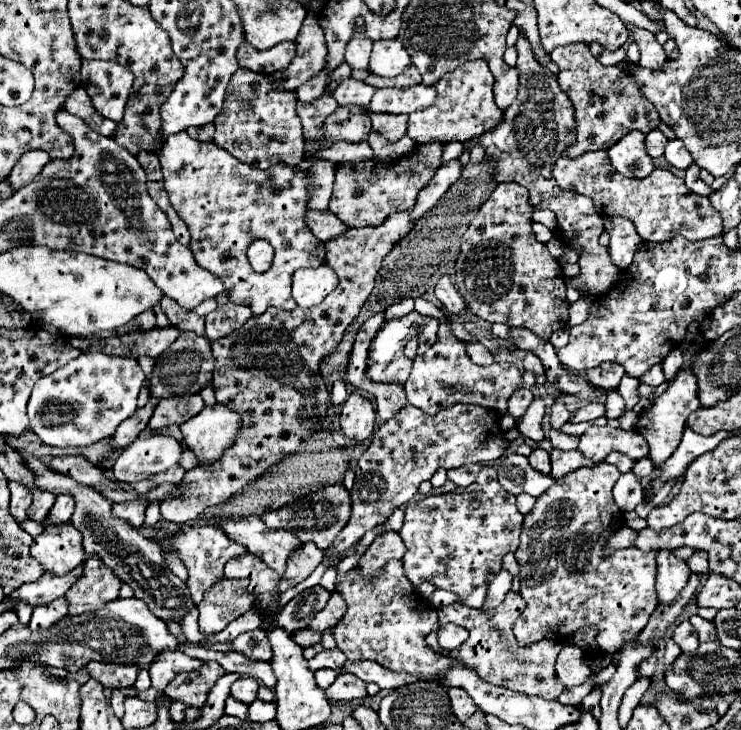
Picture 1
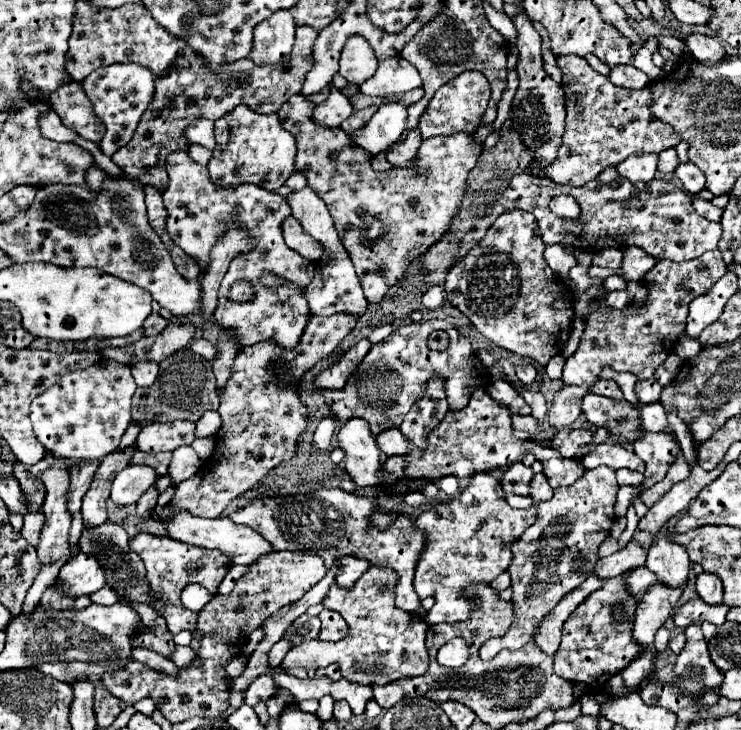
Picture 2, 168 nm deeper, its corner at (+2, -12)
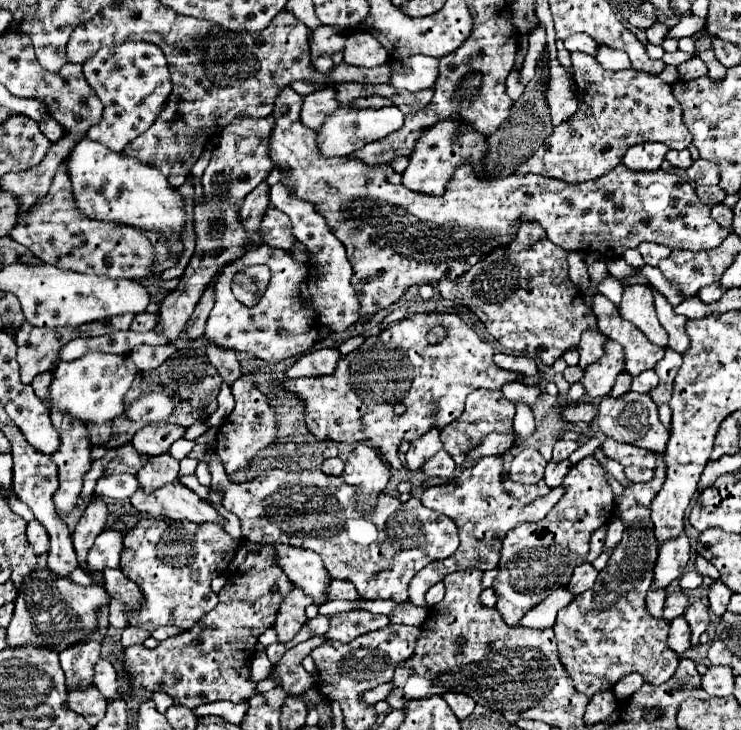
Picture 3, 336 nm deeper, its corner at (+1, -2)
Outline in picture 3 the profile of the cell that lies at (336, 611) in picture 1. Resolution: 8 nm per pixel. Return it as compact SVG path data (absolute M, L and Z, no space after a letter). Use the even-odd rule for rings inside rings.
M350 610L342 614L330 616L330 628L326 632L326 638L334 638L340 642L352 642L354 638L384 628L390 624L388 616L372 614L366 610Z

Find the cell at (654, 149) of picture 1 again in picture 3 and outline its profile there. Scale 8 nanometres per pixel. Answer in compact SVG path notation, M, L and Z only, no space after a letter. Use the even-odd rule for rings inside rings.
M668 150L666 154L666 160L672 164L672 166L678 166L678 168L688 168L692 164L692 158L690 158L690 152L688 150Z

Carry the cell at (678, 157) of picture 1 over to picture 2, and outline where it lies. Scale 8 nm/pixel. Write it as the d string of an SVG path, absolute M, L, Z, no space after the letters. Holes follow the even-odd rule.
M687 162L687 164L681 164L677 170L675 170L677 178L681 180L683 188L691 194L697 194L705 188L705 176L703 172L693 164L693 162Z

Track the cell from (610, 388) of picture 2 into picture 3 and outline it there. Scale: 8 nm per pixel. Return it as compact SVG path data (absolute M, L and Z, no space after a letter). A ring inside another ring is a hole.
M622 372L622 374L616 378L616 382L614 382L612 390L610 390L610 396L616 398L616 396L628 392L628 390L630 390L630 382L632 382L632 376L630 376L628 372Z

